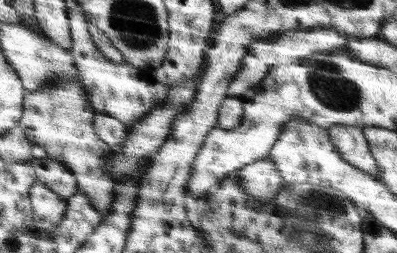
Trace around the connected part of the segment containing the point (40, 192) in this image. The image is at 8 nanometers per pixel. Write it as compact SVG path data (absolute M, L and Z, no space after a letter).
M36 182L29 191L30 206L33 209L34 220L41 232L58 226L65 218L66 199L46 187L44 183Z

